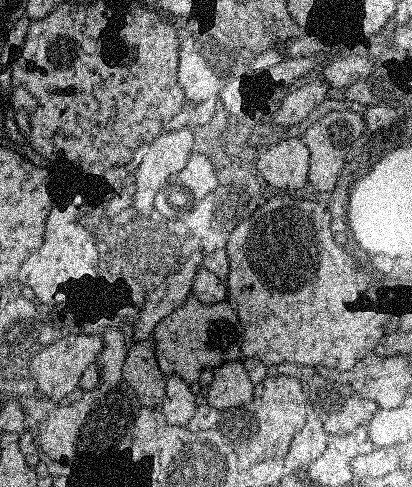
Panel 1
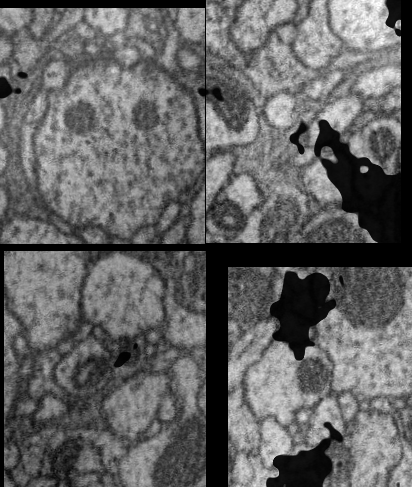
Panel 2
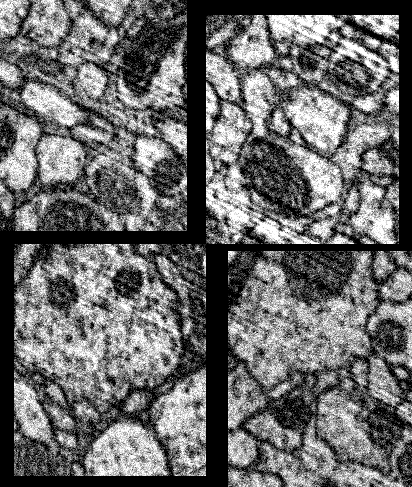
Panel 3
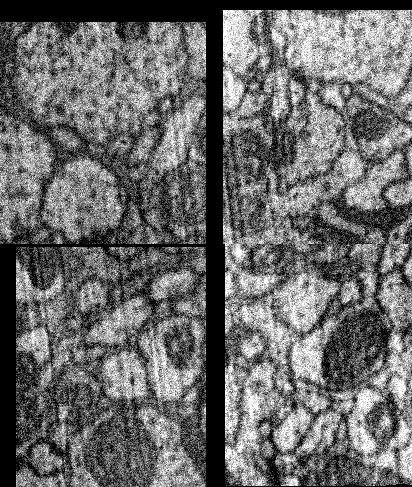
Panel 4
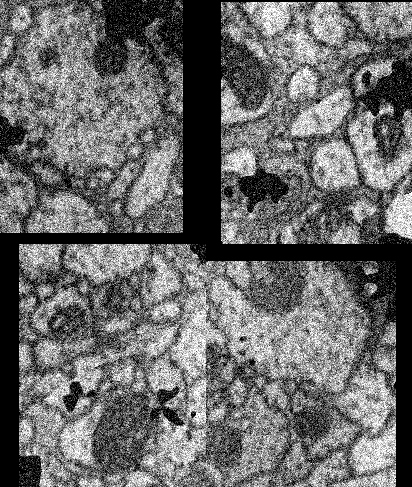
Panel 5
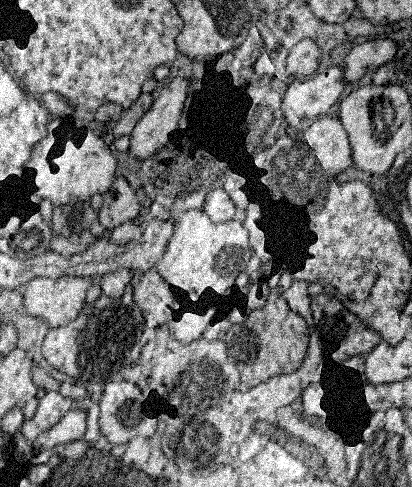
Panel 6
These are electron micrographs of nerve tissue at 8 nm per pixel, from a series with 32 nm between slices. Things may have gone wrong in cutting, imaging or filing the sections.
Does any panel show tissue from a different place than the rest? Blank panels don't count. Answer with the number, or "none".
none

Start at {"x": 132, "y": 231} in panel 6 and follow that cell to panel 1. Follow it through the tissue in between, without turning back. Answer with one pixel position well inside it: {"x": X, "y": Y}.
{"x": 92, "y": 432}

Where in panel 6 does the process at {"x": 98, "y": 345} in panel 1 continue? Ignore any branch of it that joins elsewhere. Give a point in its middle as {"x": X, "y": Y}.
{"x": 56, "y": 301}

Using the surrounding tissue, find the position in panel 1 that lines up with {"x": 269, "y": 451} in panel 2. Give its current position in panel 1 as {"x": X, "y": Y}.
{"x": 173, "y": 409}

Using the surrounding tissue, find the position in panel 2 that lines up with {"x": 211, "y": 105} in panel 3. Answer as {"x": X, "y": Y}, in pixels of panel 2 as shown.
{"x": 250, "y": 393}

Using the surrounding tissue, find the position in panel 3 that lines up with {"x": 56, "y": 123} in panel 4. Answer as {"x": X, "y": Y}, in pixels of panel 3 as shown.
{"x": 147, "y": 384}

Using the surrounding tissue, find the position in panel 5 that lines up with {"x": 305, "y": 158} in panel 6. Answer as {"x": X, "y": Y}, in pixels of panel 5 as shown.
{"x": 335, "y": 224}

